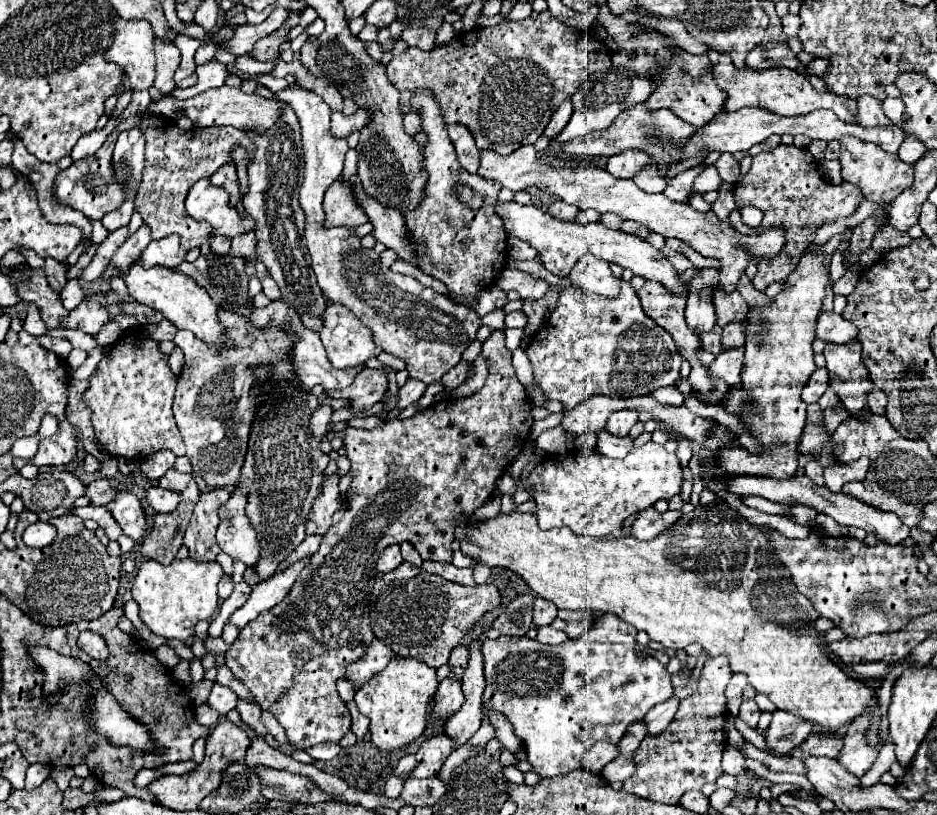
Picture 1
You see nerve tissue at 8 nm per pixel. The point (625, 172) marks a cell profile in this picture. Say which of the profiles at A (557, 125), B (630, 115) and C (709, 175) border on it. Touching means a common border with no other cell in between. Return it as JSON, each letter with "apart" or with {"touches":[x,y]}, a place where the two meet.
{"A":"apart","B":{"touches":[630,149]},"C":"apart"}

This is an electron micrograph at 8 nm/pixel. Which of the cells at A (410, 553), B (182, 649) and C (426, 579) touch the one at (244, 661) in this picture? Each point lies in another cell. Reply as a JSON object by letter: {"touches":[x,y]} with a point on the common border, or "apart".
{"A":{"touches":[414,547]},"B":"apart","C":{"touches":[371,606]}}

